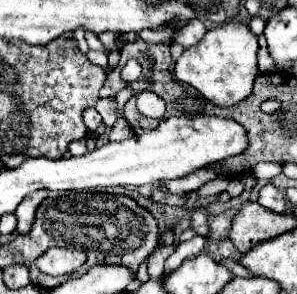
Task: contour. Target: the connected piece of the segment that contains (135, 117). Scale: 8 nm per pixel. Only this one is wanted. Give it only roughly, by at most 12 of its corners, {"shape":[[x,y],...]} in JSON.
{"shape":[[134,96],[126,102],[124,116],[134,130],[152,130],[160,120],[136,110]]}

